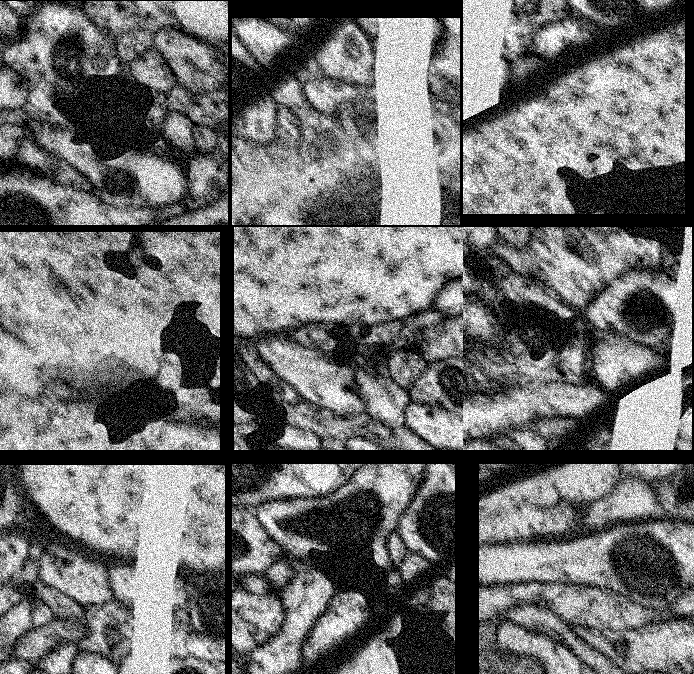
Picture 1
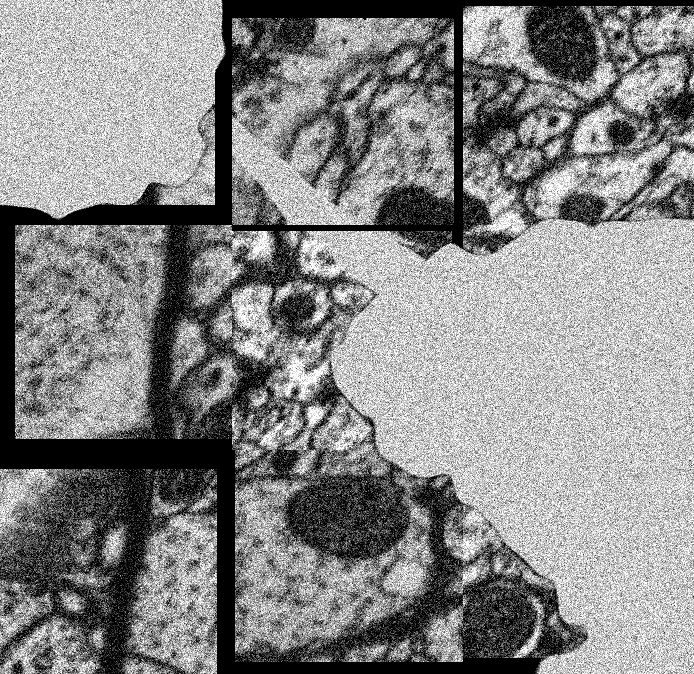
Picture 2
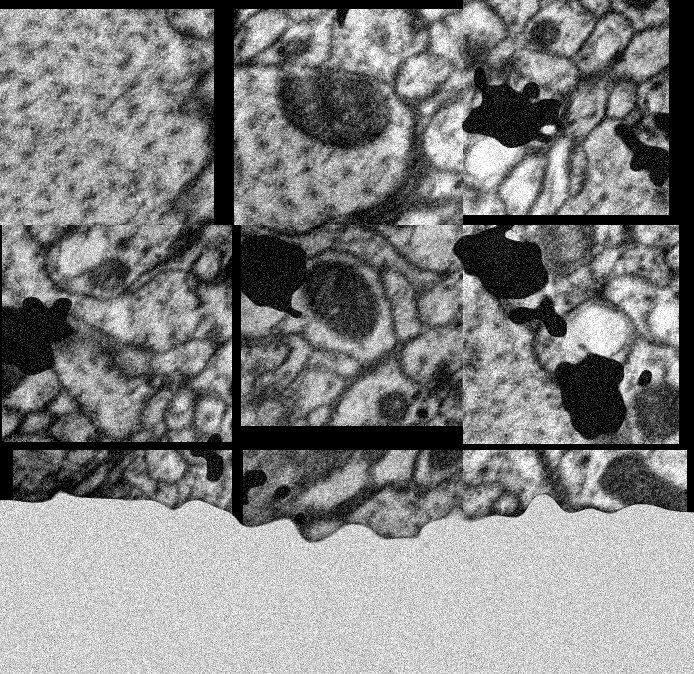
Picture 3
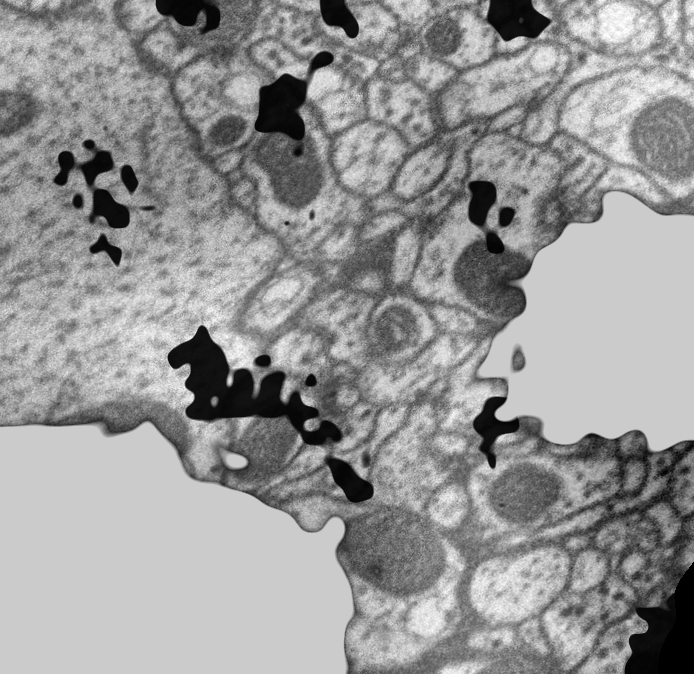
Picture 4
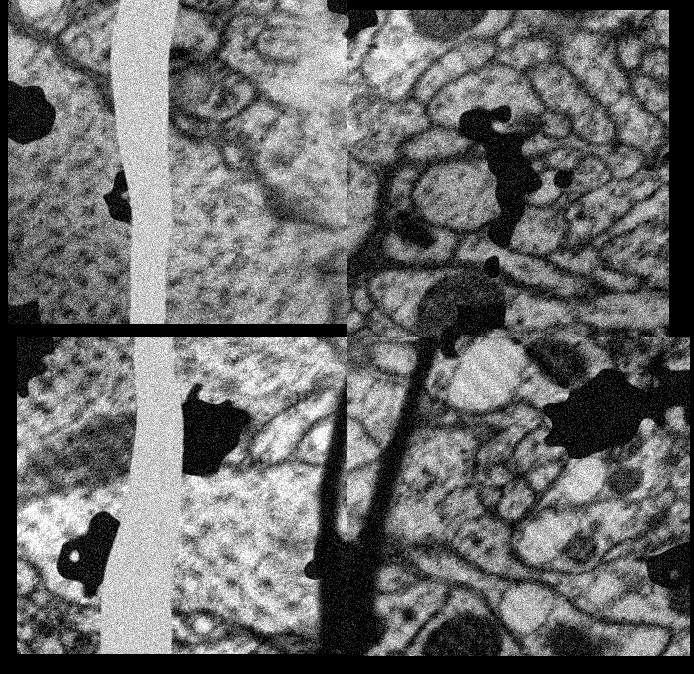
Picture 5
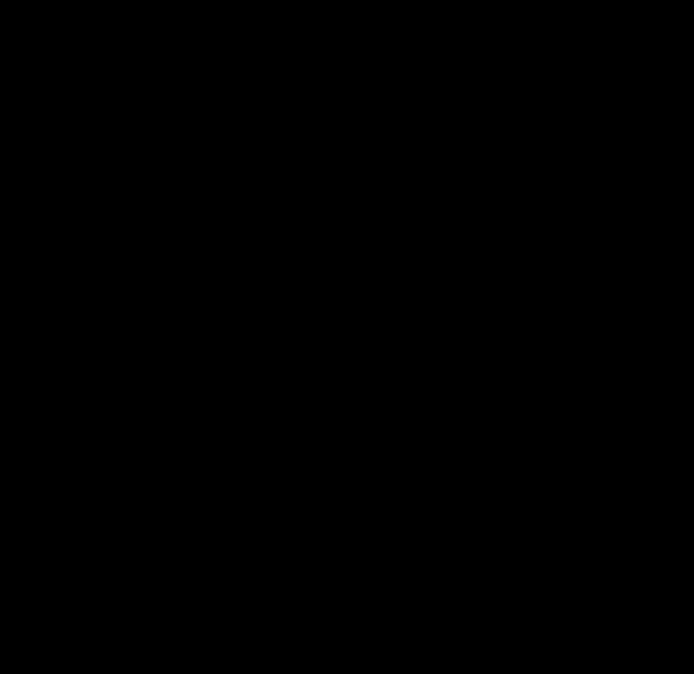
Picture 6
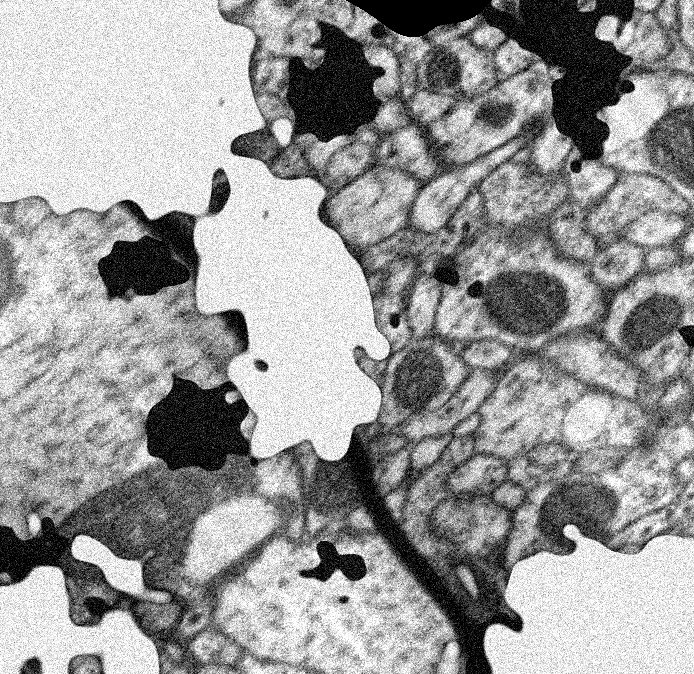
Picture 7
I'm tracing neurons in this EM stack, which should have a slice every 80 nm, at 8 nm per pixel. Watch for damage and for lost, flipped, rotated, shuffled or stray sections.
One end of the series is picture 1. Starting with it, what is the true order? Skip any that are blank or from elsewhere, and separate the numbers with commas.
1, 5, 3, 2, 4, 7

